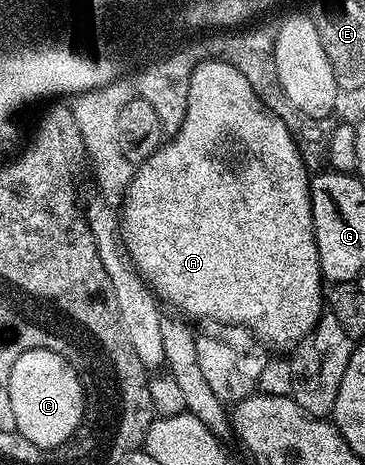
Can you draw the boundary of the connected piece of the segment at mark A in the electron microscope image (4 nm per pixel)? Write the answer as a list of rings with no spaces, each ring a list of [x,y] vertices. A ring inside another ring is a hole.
[[[204,60],[192,69],[189,79],[192,88],[191,112],[188,121],[182,123],[176,134],[169,136],[154,155],[135,166],[128,189],[125,191],[122,208],[119,210],[120,238],[132,261],[132,266],[144,278],[145,284],[156,294],[161,302],[169,301],[177,314],[196,321],[220,321],[221,326],[243,327],[253,334],[257,342],[276,349],[291,350],[304,337],[310,335],[319,322],[326,305],[326,282],[320,276],[318,247],[314,239],[314,219],[310,203],[310,170],[295,138],[285,122],[264,111],[264,105],[250,87],[249,80],[238,68],[216,60]]]

